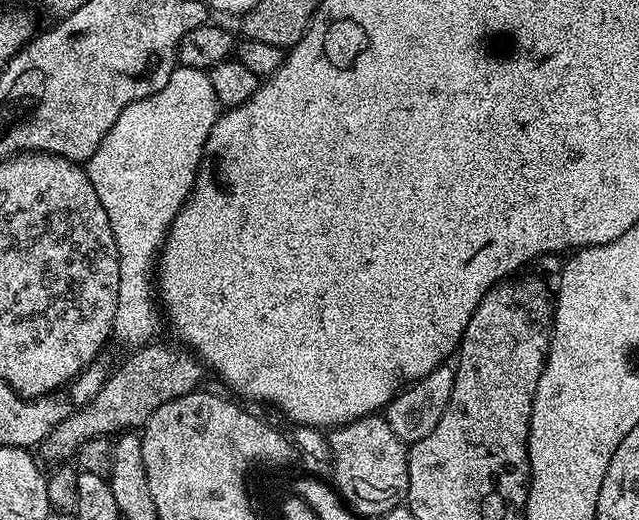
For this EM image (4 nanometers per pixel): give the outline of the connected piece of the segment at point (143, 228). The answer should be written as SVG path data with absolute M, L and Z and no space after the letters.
M207 72L180 76L173 75L162 91L130 103L86 162L88 178L94 183L94 191L98 191L98 200L102 202L102 211L106 211L106 219L110 219L110 231L114 231L114 243L118 247L118 307L114 307L111 340L125 345L128 351L143 349L160 328L165 328L161 306L154 296L154 266L164 248L172 220L192 194L196 172L204 160L206 139L222 112Z

